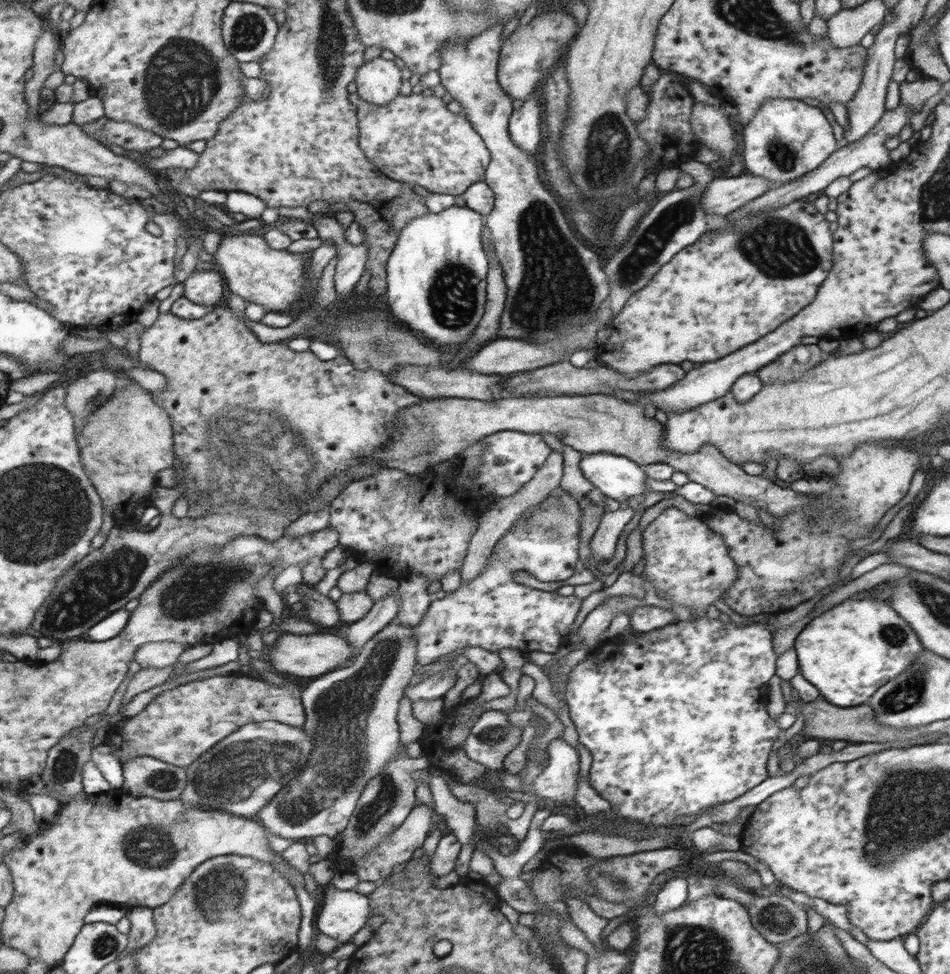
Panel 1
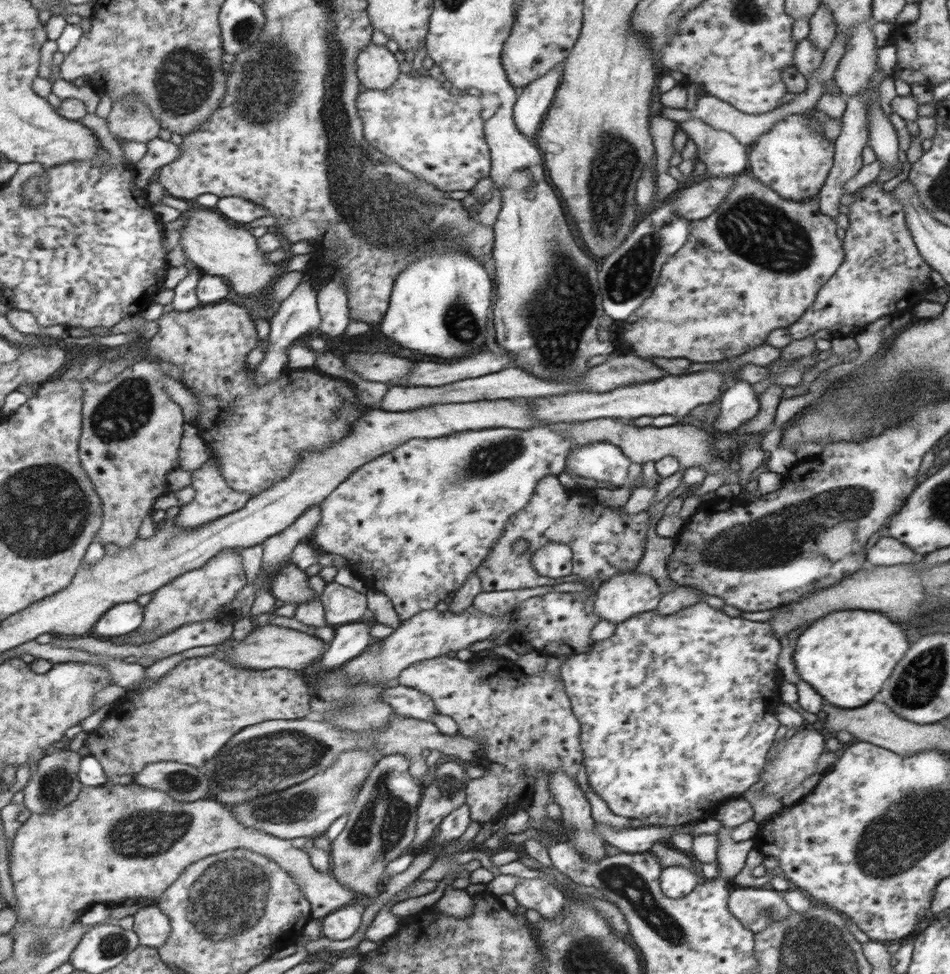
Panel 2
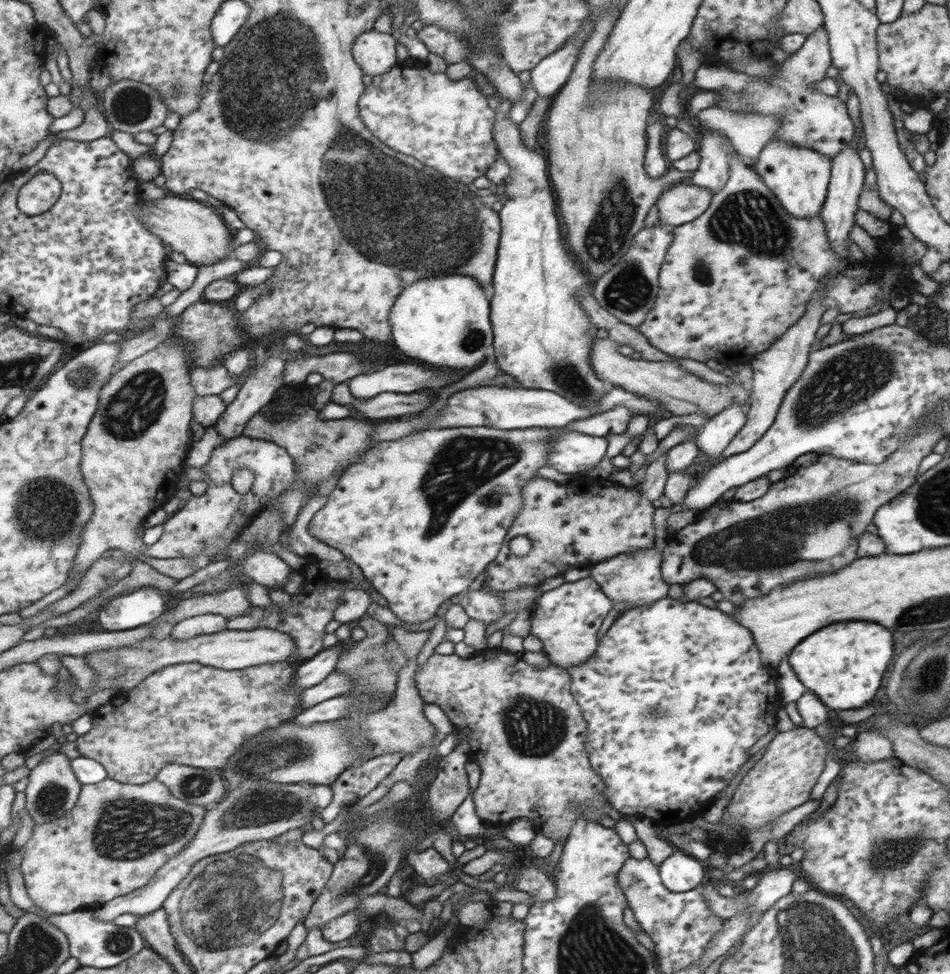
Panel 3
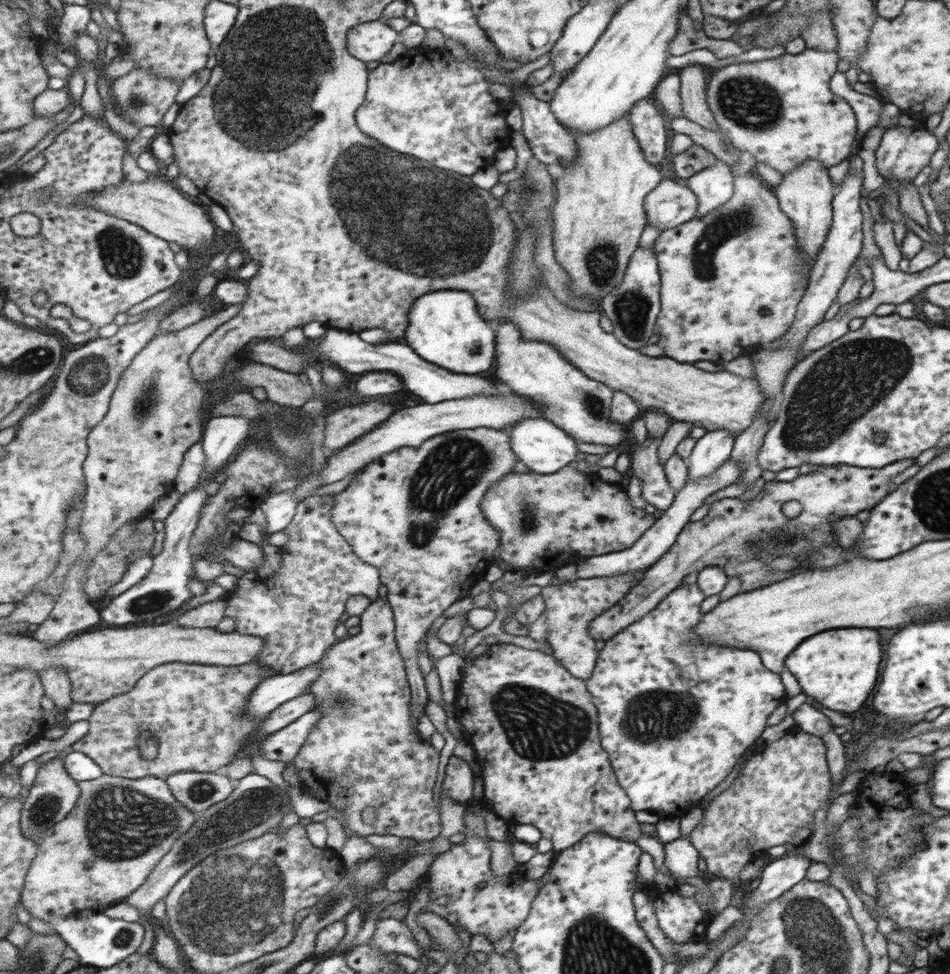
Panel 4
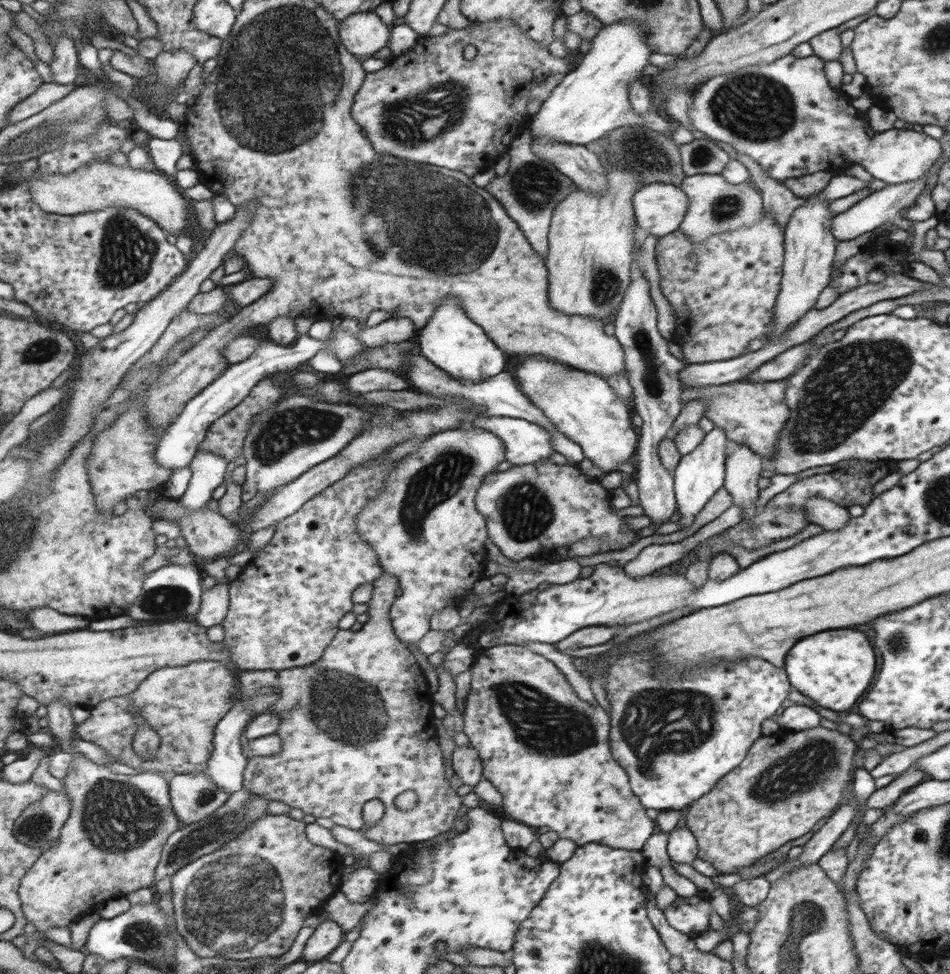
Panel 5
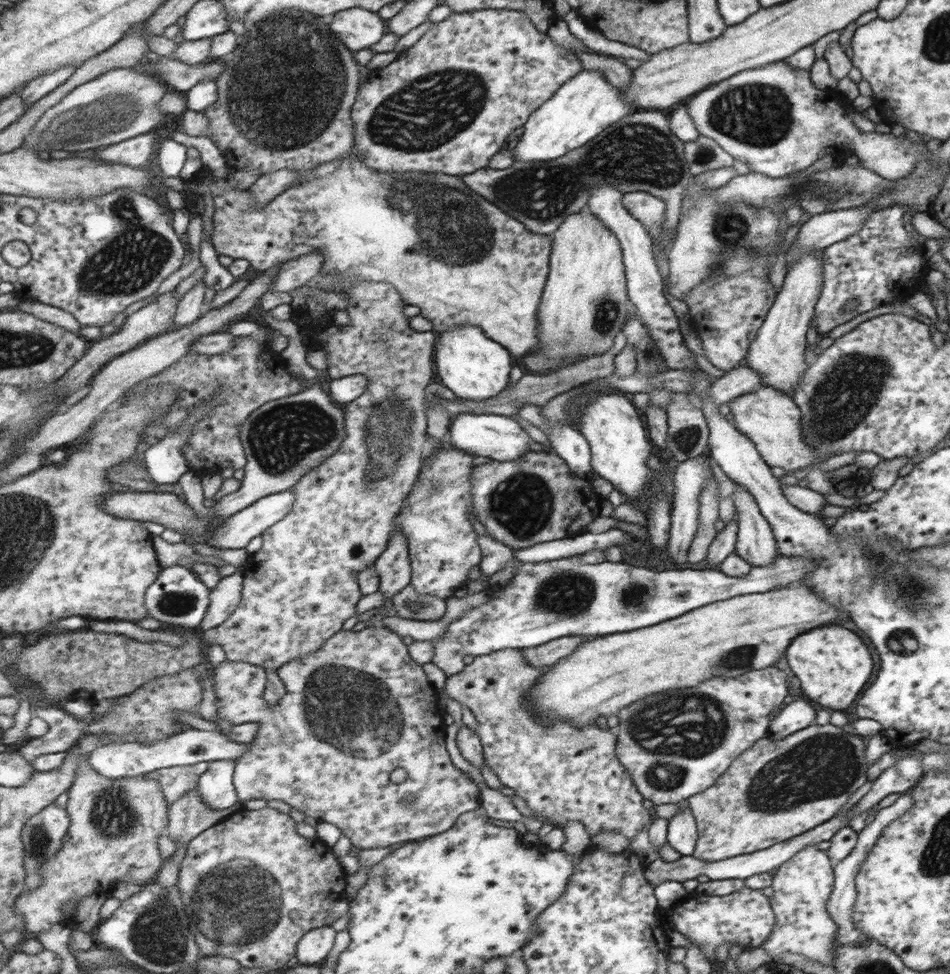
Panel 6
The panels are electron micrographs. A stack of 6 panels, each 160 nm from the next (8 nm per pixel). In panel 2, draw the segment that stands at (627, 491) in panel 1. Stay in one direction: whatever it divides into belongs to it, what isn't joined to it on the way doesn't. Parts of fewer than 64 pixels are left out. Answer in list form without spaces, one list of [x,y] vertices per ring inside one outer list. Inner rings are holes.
[[[589,442],[573,448],[574,454],[567,459],[570,470],[582,478],[592,478],[600,485],[622,487],[627,484],[628,466],[631,459],[610,442]]]

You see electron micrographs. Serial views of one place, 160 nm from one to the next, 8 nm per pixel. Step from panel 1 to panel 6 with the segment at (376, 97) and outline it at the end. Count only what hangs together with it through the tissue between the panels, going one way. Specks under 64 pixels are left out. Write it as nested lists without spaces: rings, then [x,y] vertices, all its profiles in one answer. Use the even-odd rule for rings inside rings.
[[[358,7],[335,14],[332,28],[354,52],[370,49],[386,32],[381,15]]]

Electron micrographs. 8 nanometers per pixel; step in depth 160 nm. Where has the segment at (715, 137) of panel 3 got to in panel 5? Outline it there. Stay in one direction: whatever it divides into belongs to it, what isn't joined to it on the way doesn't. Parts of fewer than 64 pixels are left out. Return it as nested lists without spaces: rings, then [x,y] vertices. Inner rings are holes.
[[[696,173],[685,177],[679,186],[688,197],[688,210],[678,230],[694,244],[702,244],[710,235],[730,233],[738,228],[756,226],[763,215],[763,198],[751,183],[730,184],[721,174]]]

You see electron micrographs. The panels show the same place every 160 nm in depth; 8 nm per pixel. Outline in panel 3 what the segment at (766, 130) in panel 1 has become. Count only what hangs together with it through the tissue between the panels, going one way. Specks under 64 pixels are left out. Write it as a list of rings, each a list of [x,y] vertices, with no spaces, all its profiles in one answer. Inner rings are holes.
[[[768,141],[753,166],[767,186],[775,193],[783,207],[795,218],[822,218],[821,210],[826,204],[830,158],[810,148],[790,146],[784,141]]]

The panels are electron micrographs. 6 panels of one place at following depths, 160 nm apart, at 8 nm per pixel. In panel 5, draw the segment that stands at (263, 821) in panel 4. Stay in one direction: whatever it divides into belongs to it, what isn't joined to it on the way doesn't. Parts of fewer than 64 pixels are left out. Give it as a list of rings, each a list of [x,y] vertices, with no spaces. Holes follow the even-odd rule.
[[[244,788],[231,795],[231,800],[227,802],[221,812],[214,814],[214,816],[208,816],[208,818],[194,825],[185,826],[185,828],[175,832],[163,852],[163,861],[160,863],[153,888],[158,882],[166,880],[168,876],[173,878],[177,872],[180,872],[190,863],[196,862],[196,860],[206,854],[213,853],[228,842],[238,839],[240,833],[248,830],[253,825],[253,822],[270,813],[269,806],[271,801],[264,795],[255,795],[251,790]]]

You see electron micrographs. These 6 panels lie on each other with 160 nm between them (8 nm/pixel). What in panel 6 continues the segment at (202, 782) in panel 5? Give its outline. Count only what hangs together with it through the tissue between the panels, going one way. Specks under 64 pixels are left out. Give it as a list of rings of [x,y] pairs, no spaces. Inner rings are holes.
[[[198,788],[191,790],[186,797],[171,803],[171,824],[168,834],[178,842],[180,849],[171,862],[182,864],[193,841],[209,828],[227,819],[227,810],[218,810],[205,801]]]

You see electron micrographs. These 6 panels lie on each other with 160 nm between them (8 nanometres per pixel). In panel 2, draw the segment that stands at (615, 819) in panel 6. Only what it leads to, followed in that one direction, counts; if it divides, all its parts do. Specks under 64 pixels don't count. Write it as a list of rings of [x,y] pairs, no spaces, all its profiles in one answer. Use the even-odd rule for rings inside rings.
[[[444,655],[410,665],[399,672],[398,682],[430,696],[439,714],[450,716],[457,722],[462,737],[478,739],[485,744],[478,764],[487,770],[486,774],[468,782],[466,790],[472,822],[485,823],[500,815],[518,812],[516,808],[522,805],[530,806],[535,795],[535,776],[542,770],[554,776],[562,769],[577,781],[576,774],[583,762],[580,721],[574,717],[563,681],[558,681],[545,671],[538,676],[528,676],[508,659],[497,658],[484,664],[477,659],[460,661],[457,657]]]

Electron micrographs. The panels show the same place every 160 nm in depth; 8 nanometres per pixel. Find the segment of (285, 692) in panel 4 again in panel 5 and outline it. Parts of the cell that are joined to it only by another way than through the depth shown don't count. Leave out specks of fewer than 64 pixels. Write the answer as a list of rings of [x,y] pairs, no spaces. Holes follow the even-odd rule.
[[[264,689],[260,696],[252,698],[244,702],[239,702],[235,709],[228,713],[224,720],[219,724],[217,735],[215,738],[216,750],[212,757],[211,763],[206,772],[230,794],[237,793],[245,788],[245,772],[250,764],[251,758],[245,753],[242,742],[242,736],[245,735],[249,724],[262,713],[270,711],[270,707],[274,707],[280,698],[272,689]]]

